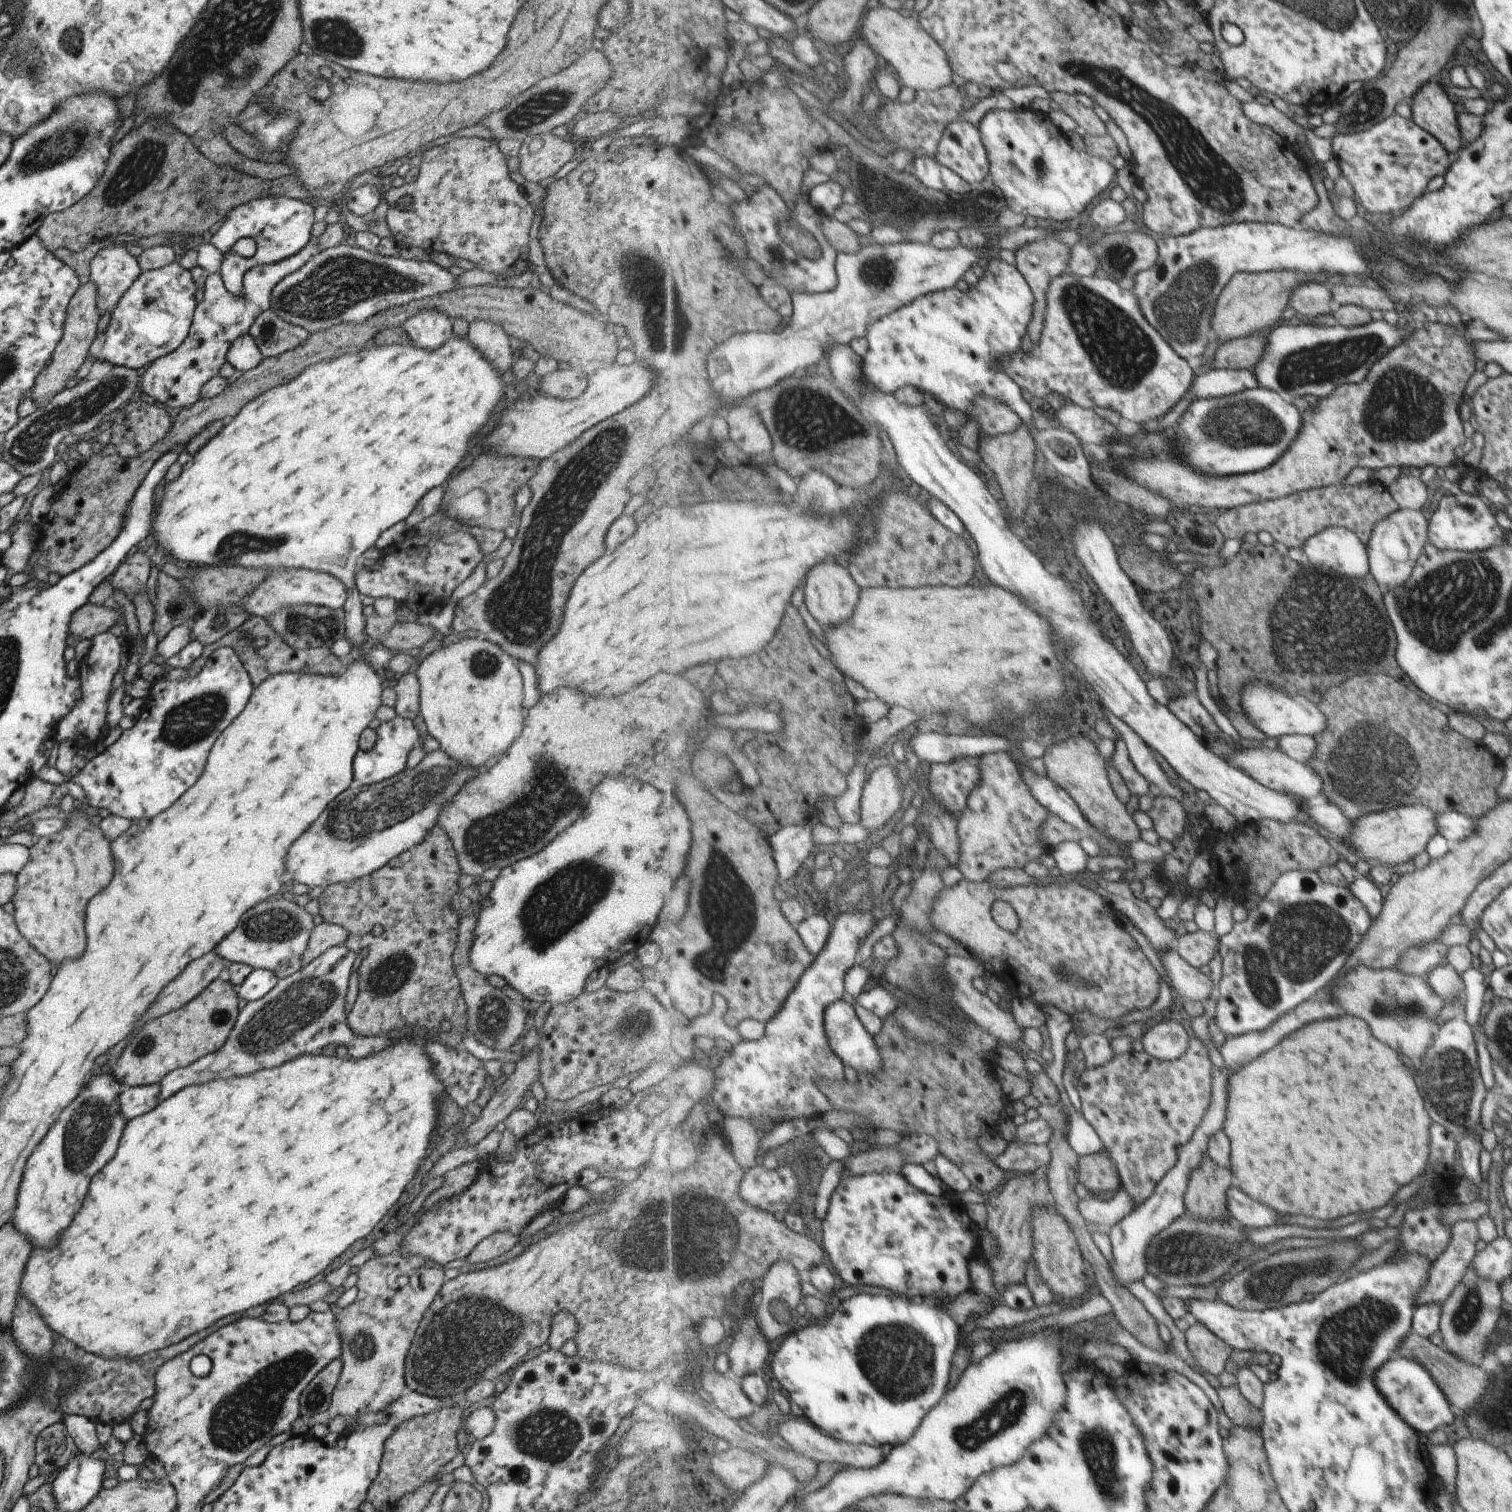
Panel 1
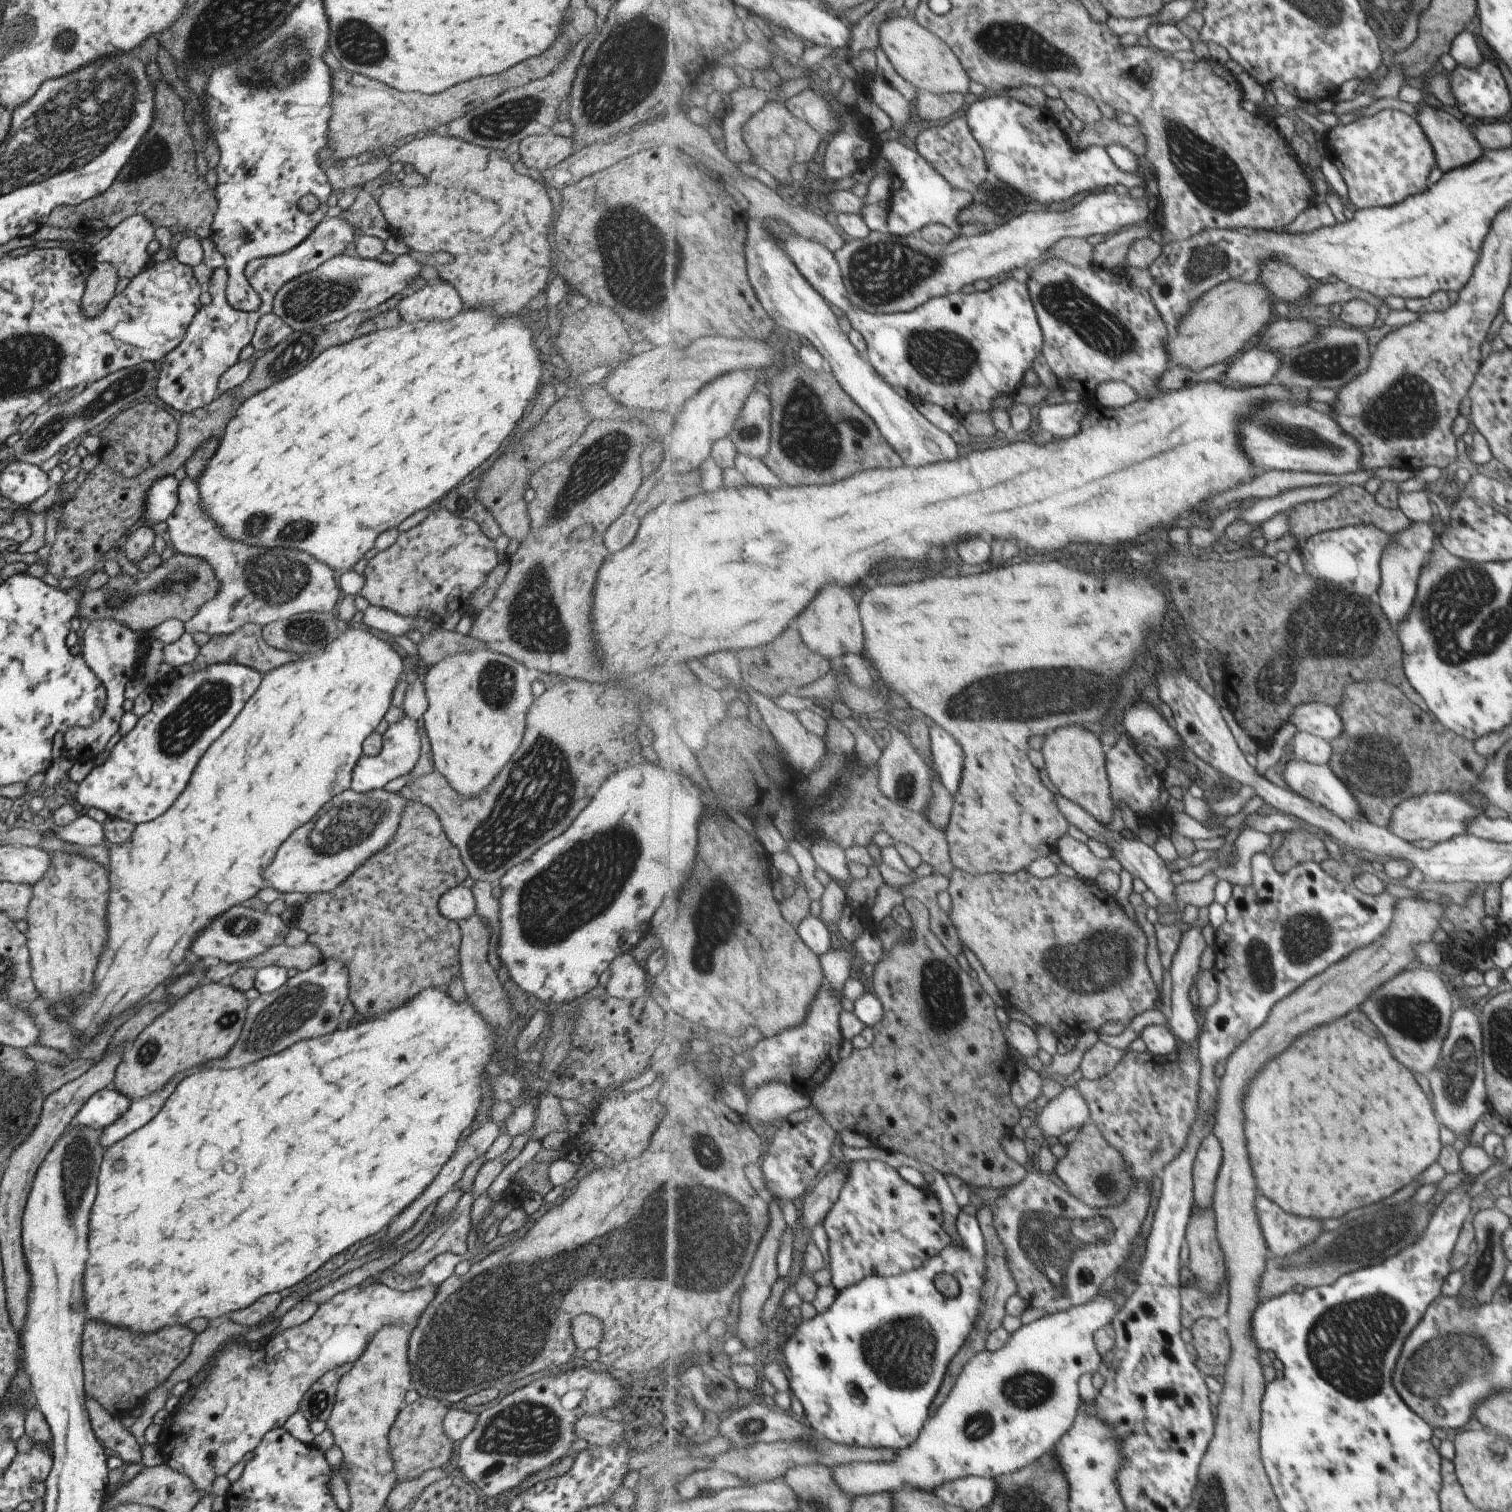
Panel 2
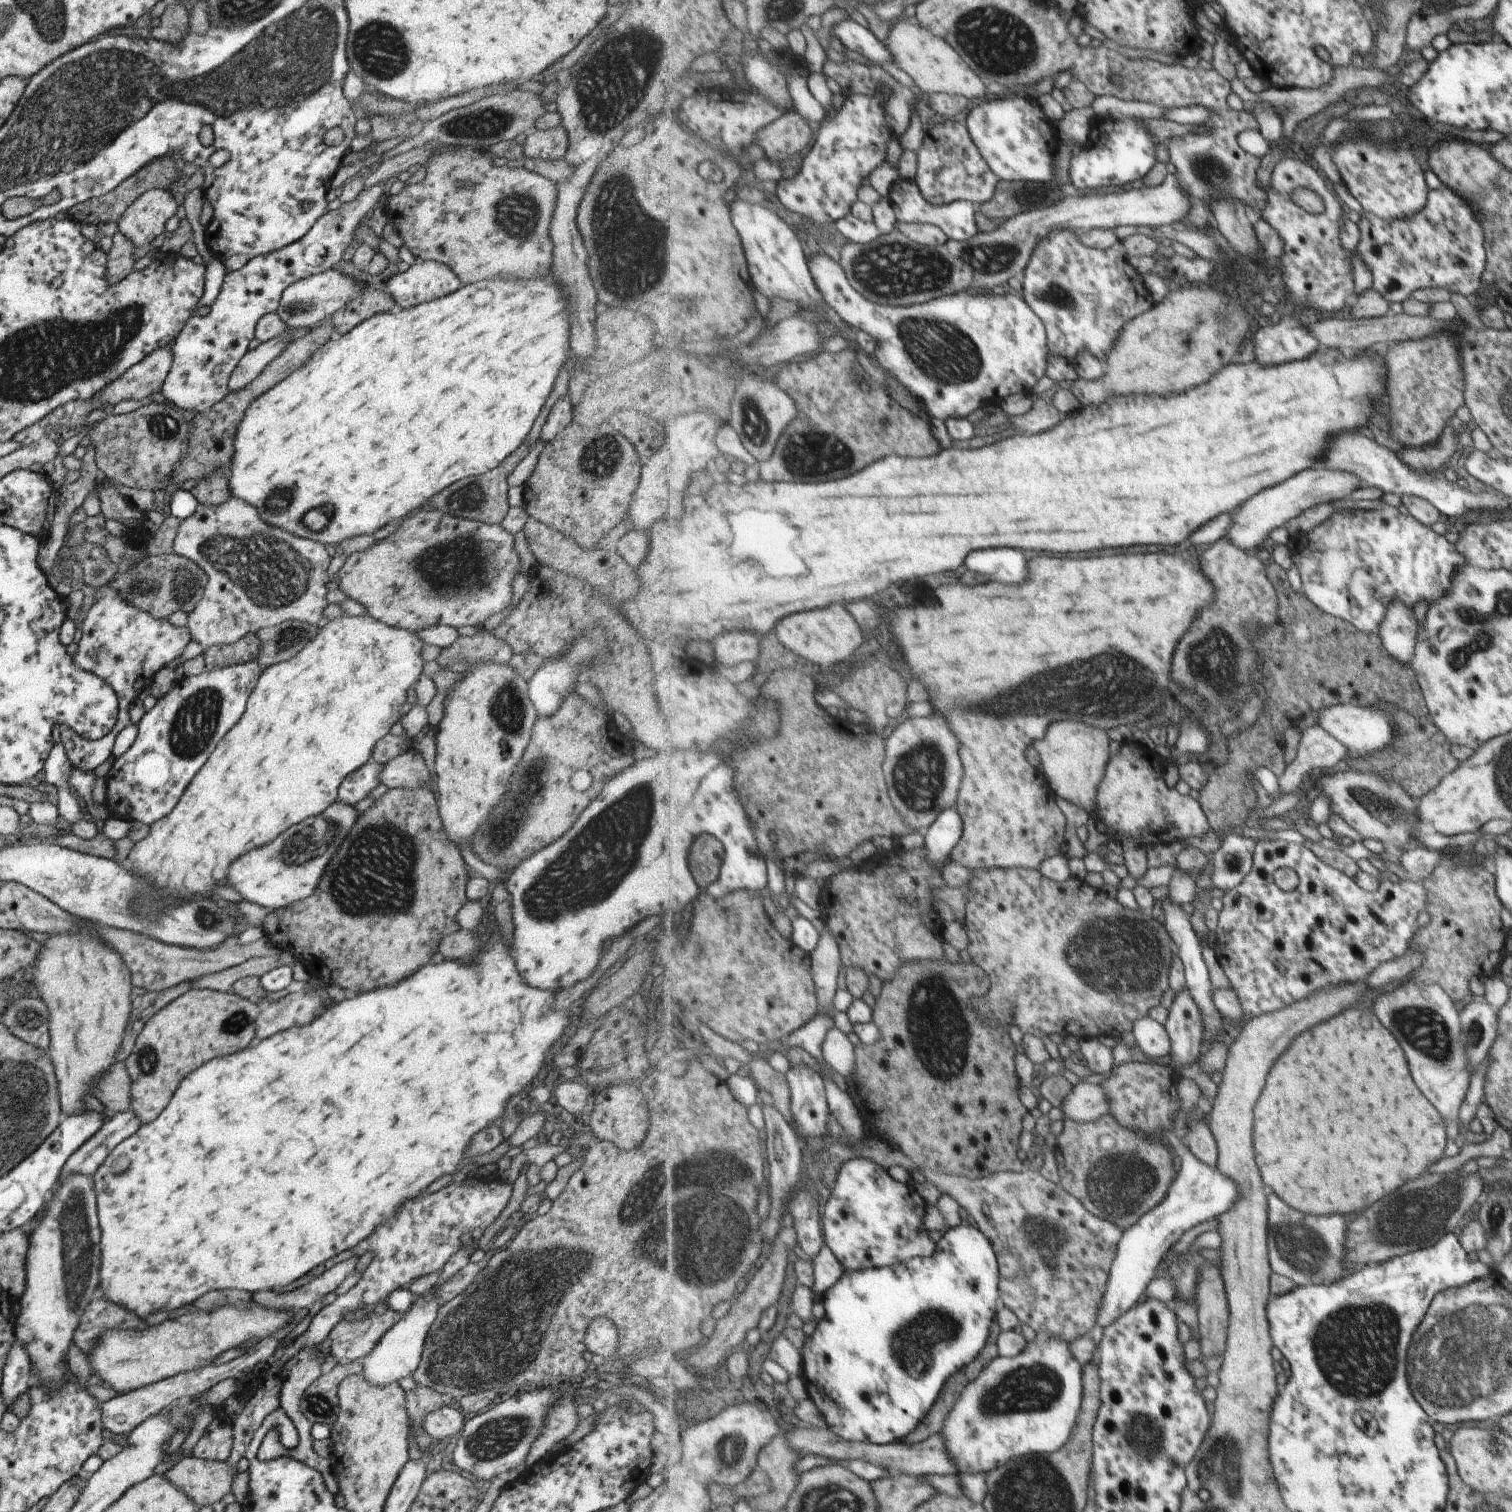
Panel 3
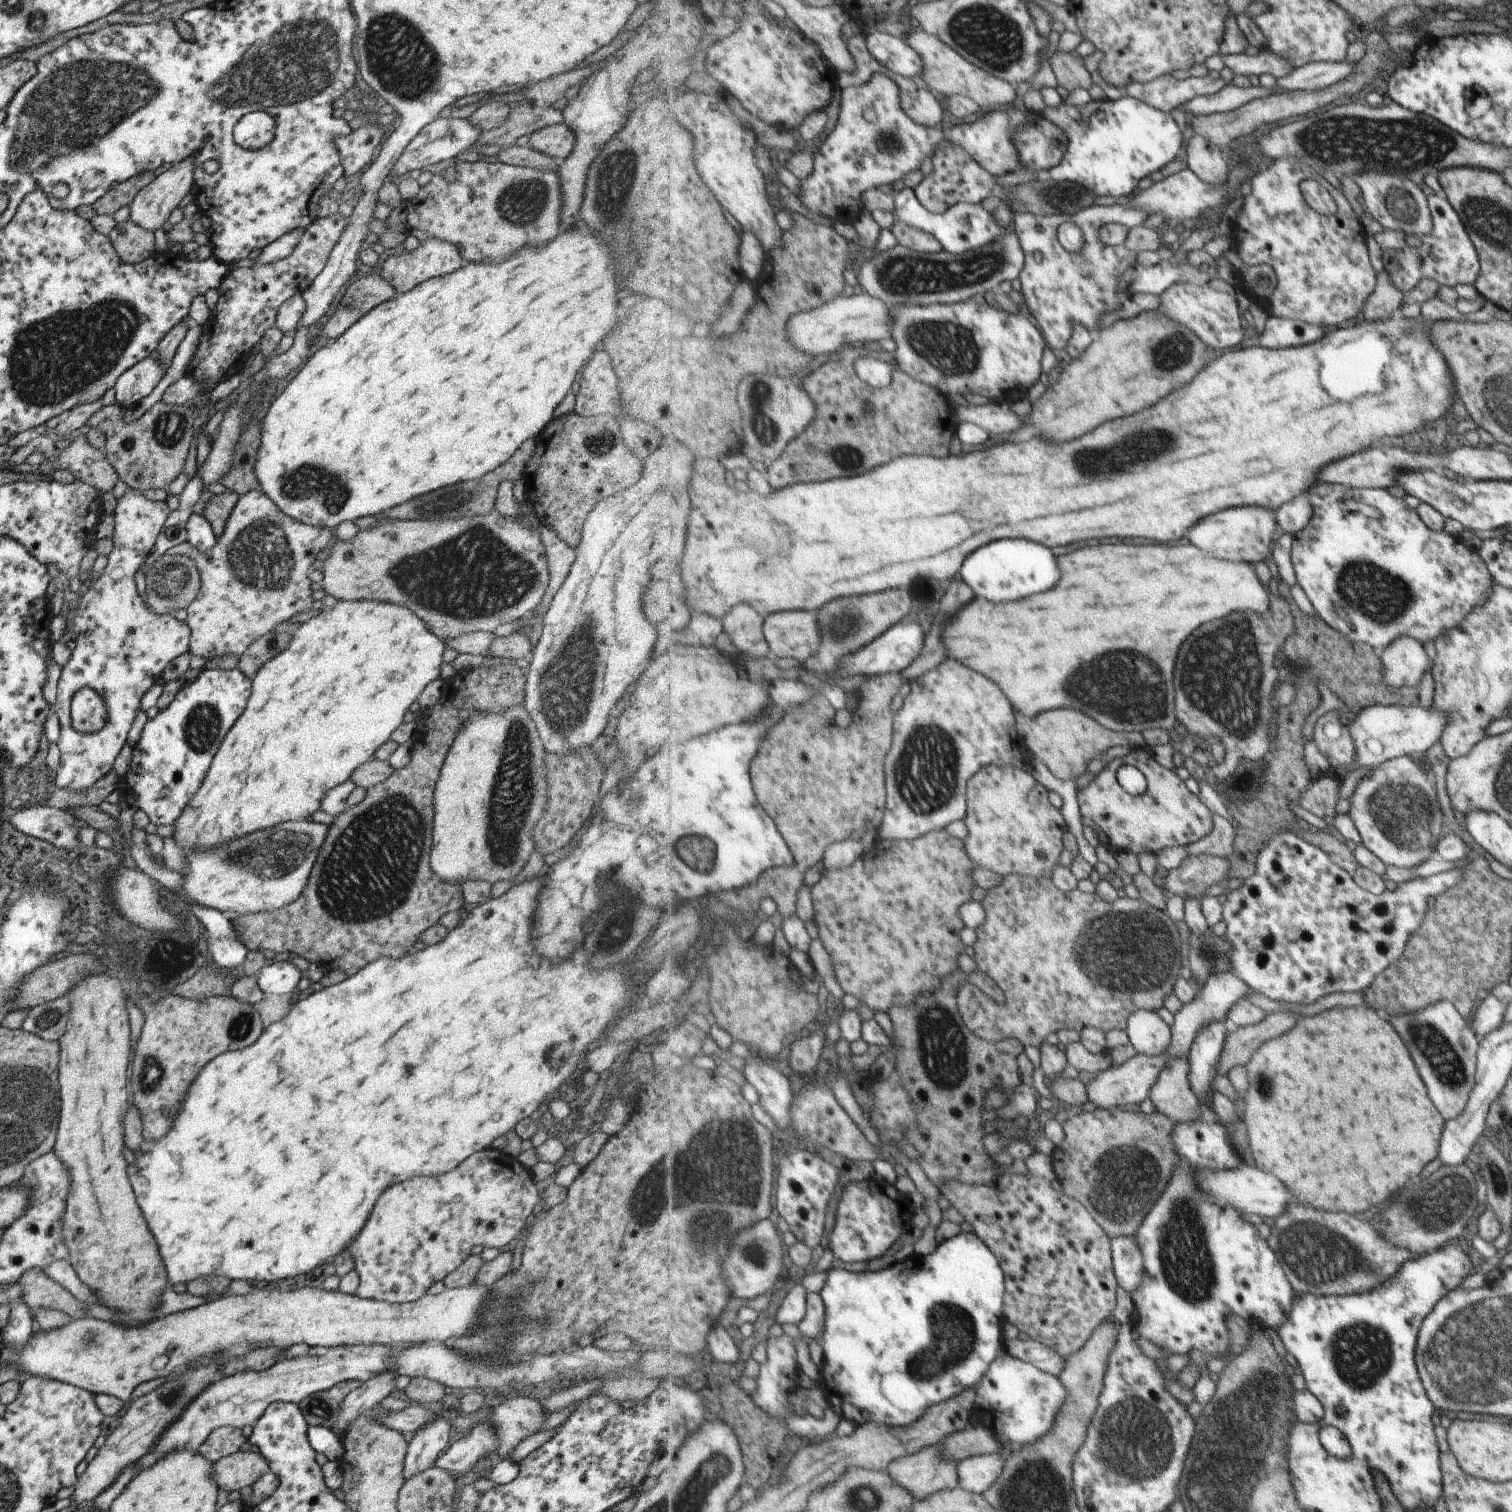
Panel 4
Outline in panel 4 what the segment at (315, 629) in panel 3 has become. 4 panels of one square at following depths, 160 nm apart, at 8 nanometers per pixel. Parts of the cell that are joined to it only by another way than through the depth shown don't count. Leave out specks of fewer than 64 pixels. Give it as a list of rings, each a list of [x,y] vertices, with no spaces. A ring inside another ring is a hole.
[[[267,632],[252,642],[246,652],[241,654],[237,668],[242,669],[243,673],[252,679],[265,662],[280,654],[289,645],[292,638],[288,632]]]

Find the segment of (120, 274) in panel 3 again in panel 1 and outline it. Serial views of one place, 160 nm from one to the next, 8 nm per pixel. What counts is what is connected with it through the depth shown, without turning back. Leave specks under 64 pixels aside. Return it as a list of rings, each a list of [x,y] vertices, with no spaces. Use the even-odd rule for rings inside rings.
[[[90,281],[81,286],[70,299],[62,338],[56,345],[53,357],[49,360],[49,365],[38,374],[38,378],[34,381],[33,388],[30,390],[30,397],[35,405],[48,404],[56,393],[71,385],[77,370],[89,356],[91,344],[97,336],[97,324],[100,319],[100,314],[97,311],[96,295],[97,288],[94,286],[93,281]]]

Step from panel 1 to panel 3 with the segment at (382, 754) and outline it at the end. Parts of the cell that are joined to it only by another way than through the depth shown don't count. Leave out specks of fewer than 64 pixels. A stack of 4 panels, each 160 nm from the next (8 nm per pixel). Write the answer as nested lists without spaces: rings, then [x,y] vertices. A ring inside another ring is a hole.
[[[370,760],[346,776],[339,786],[337,800],[349,805],[355,805],[360,800],[364,800],[381,783],[380,773],[383,766],[374,760]]]

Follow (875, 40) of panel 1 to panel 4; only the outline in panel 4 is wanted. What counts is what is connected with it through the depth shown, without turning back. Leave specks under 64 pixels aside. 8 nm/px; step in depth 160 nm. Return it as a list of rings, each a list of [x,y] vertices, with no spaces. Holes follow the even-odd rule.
[[[917,29],[915,32],[907,33],[906,40],[910,46],[913,46],[925,60],[925,71],[922,74],[923,80],[929,85],[934,92],[941,92],[946,97],[954,94],[970,96],[981,107],[986,106],[991,110],[1002,110],[1012,106],[1012,102],[1018,98],[1018,91],[1015,84],[1010,81],[998,78],[990,71],[978,68],[972,64],[970,59],[965,55],[954,50],[953,46],[946,44],[939,36],[930,34],[926,29]]]

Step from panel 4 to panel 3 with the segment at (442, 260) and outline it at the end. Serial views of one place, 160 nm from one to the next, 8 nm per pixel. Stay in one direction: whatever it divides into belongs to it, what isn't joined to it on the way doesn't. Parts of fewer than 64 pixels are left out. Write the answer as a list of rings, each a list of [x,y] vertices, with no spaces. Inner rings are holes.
[[[414,261],[408,270],[388,279],[386,286],[398,308],[410,309],[420,303],[452,294],[460,288],[460,280],[445,264]]]

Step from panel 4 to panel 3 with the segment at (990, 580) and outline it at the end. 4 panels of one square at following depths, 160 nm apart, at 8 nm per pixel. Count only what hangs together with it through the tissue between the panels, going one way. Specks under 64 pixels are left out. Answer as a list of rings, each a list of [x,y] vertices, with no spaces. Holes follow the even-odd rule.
[[[998,548],[998,550],[978,550],[970,554],[968,568],[990,576],[992,580],[1000,580],[1006,584],[1020,584],[1030,576],[1028,558],[1022,550]]]

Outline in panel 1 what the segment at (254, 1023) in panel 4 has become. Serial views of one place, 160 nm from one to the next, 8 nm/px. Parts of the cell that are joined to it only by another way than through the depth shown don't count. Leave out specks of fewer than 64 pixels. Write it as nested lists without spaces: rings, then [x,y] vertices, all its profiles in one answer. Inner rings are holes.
[[[214,979],[196,998],[184,1006],[150,1020],[124,1048],[111,1072],[125,1088],[152,1085],[177,1068],[187,1067],[203,1056],[222,1048],[233,1029],[238,1013],[239,996],[231,981]]]

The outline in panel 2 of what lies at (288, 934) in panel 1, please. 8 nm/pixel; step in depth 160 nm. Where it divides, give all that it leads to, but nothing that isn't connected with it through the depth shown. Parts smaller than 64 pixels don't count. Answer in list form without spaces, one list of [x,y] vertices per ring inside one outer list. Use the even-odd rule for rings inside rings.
[[[236,905],[227,910],[223,916],[213,919],[210,926],[204,929],[192,943],[190,954],[200,960],[218,960],[232,964],[247,964],[269,948],[284,945],[284,938],[289,932],[288,924],[278,914],[254,908]]]

